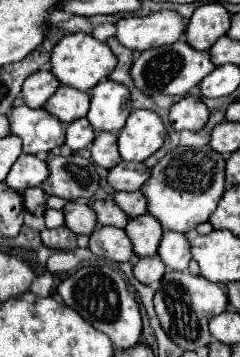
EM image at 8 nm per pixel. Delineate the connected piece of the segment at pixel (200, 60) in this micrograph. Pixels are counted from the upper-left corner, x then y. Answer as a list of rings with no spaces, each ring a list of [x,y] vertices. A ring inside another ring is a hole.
[[[182,39],[182,41],[176,41],[172,45],[164,45],[164,47],[142,51],[136,57],[130,73],[132,73],[132,79],[134,79],[136,87],[142,93],[150,95],[150,97],[156,95],[156,93],[166,93],[166,95],[182,97],[194,85],[198,85],[208,73],[212,73],[214,69],[216,69],[216,65],[210,61],[210,53],[208,51],[196,51],[194,47],[190,47]]]

